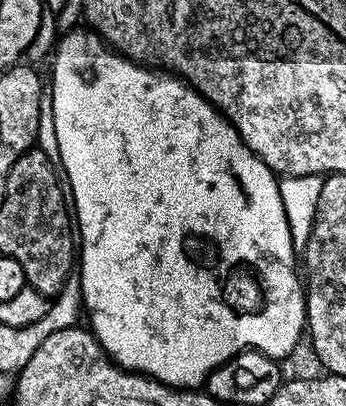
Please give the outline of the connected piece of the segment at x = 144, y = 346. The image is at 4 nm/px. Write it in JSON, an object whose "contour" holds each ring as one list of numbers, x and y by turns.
{"contour":[[91,29,80,30,69,30,59,36,58,42,54,47,54,54,50,59,50,64,52,63,52,82,50,82,50,88,53,91,54,130,57,134,58,150,61,153,62,175,66,180,68,190,72,193,74,223,78,228,78,274,80,276,82,297,84,298,82,307,86,312,86,319,88,315,89,321,92,322,90,324,92,334,96,336,104,352,112,358,112,362,117,363,118,366,142,375,148,375,151,379,157,379,159,383,165,383,168,387,179,387,181,389,199,388,207,380,212,370,222,366,225,361,237,355,239,351,249,349,261,351,263,355,268,355,274,360,284,361,284,358,299,345,300,338,302,340,305,338,308,308,306,306,306,287,302,282,301,272,298,270,298,249,292,241,290,227,286,221,286,211,282,205,280,184,277,176,244,144,240,134,232,128,232,124,208,100,200,96,192,87,189,87,183,79,171,73,165,73,160,69,143,66,134,62,133,59,127,59,126,56,113,51,95,31]]}

